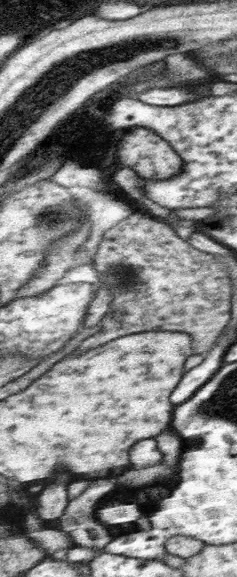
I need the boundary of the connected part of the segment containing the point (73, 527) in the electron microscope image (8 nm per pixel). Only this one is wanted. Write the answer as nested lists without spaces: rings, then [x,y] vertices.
[[[96,479],[84,489],[84,493],[70,501],[66,513],[60,517],[60,529],[64,529],[76,546],[103,549],[114,537],[94,519],[98,499],[112,491],[116,479]]]

